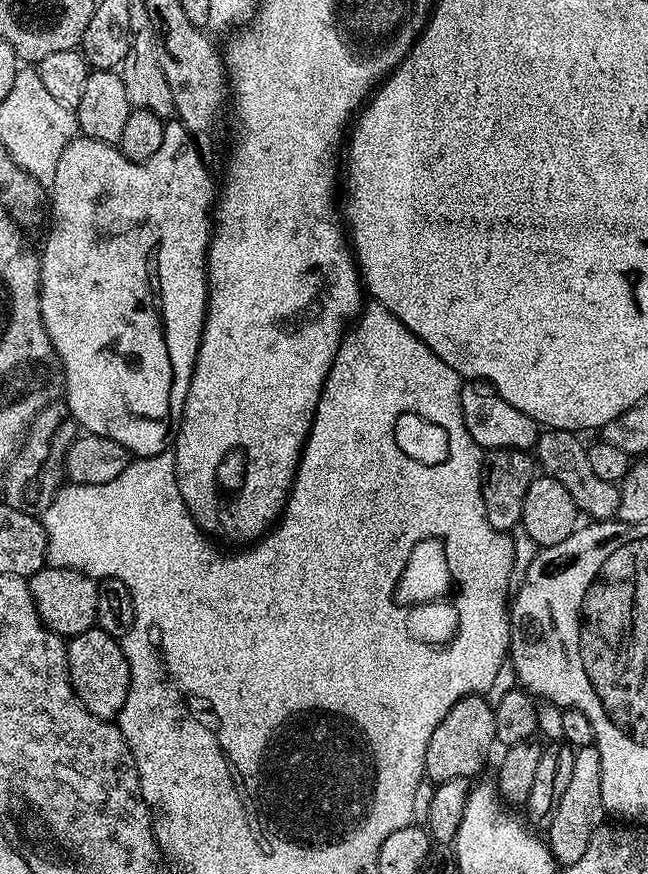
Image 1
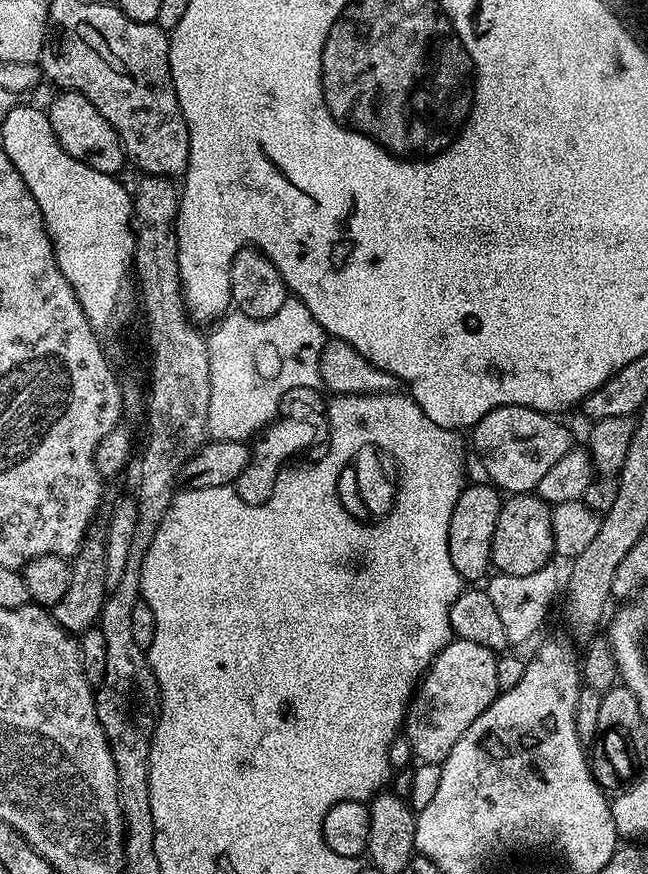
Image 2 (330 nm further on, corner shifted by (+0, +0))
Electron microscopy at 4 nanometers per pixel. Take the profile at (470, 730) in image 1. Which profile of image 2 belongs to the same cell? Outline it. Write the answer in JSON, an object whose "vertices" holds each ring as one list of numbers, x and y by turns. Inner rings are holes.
{"vertices":[[456,638,432,659,408,705,402,729,417,761,443,764,458,738,493,704,500,692,496,658,497,653,486,646]]}

